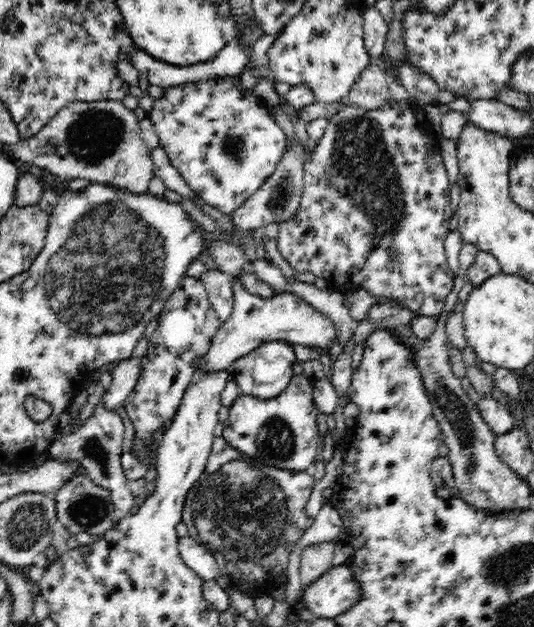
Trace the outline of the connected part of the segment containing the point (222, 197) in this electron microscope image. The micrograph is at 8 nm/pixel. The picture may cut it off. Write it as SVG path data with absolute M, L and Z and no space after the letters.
M221 76L165 89L159 99L150 100L152 107L148 112L160 147L164 148L172 166L194 190L193 193L224 215L230 215L274 174L287 150L288 137L275 122L275 109L258 101L251 89L244 89L240 77Z

